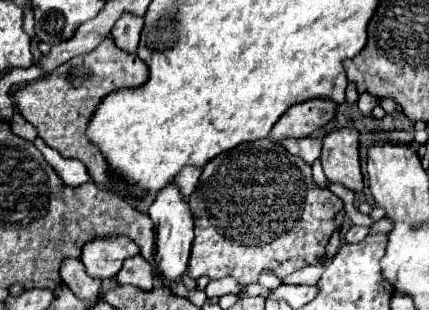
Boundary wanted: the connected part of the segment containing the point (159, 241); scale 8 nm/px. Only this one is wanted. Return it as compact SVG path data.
M170 182L164 190L160 190L156 200L148 208L148 216L152 218L154 232L156 232L154 258L158 264L158 274L164 280L178 280L188 266L190 246L194 240L194 220L192 220L192 212L190 212L188 202L184 200L184 196L180 194L180 188L174 182Z

